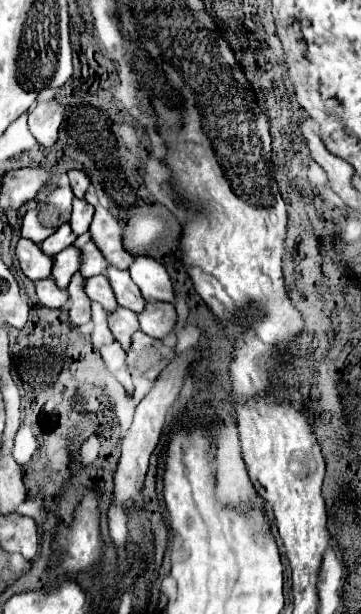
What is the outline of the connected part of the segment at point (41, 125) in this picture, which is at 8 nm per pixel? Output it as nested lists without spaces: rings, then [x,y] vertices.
[[[57,100],[39,102],[29,114],[29,130],[39,144],[53,146],[59,134],[59,126],[65,120],[65,110]]]

